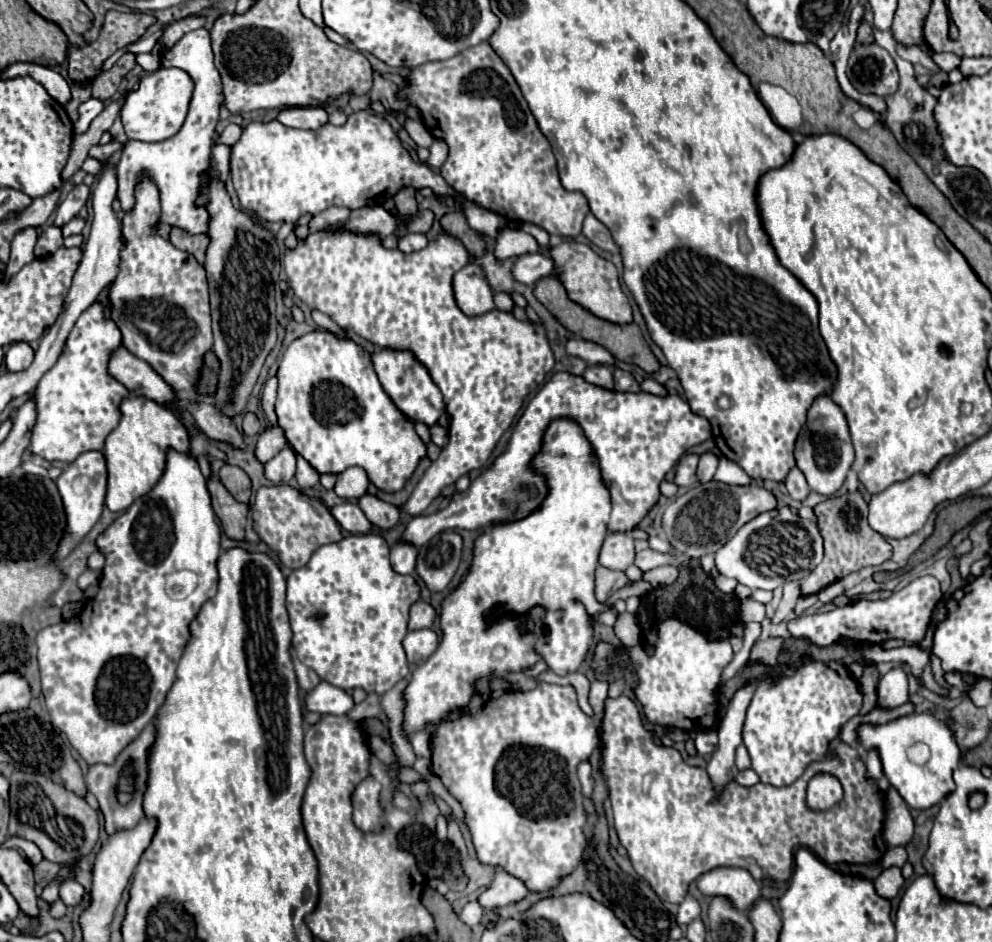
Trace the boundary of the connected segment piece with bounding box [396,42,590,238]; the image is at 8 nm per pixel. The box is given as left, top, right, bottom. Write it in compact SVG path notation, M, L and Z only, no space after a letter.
M488 42L470 46L444 62L428 62L412 68L404 78L404 86L398 88L396 98L416 106L424 126L434 134L434 138L448 144L450 154L440 168L442 178L470 202L502 214L510 222L532 222L548 234L576 238L582 232L582 222L590 212L586 196L562 188L550 142L540 132L510 70Z

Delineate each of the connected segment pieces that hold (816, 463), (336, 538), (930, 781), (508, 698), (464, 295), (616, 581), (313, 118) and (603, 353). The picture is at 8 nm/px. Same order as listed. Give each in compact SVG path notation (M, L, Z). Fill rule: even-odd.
M822 394L812 402L808 410L808 420L798 434L794 456L796 456L796 466L806 476L810 490L822 496L832 496L844 484L844 478L854 462L854 448L850 440L848 420L842 408L830 396Z
M286 484L258 490L254 502L254 528L258 536L272 550L278 552L282 566L288 570L298 570L306 566L310 556L316 552L316 548L332 542L340 542L344 538L338 522L332 518L330 510L318 498L310 498Z
M932 712L906 714L886 724L860 724L856 734L858 734L858 744L866 752L872 748L878 752L886 780L890 782L890 786L898 790L898 794L904 798L904 802L910 808L926 810L938 804L944 796L948 796L954 790L952 772L960 762L960 748L956 744L954 730L948 724L942 724ZM914 742L924 742L930 748L930 760L924 766L912 764L908 760L908 748Z
M538 684L534 690L528 692L520 692L520 690L510 690L508 694L500 696L498 700L488 702L480 714L476 716L464 716L458 720L450 720L440 724L434 734L432 734L432 772L442 780L442 784L446 786L446 790L460 802L460 806L464 808L464 824L468 826L468 832L472 836L478 860L482 864L494 866L494 868L502 868L508 874L516 876L518 880L524 882L524 886L532 892L548 892L552 888L556 888L560 884L562 878L566 878L568 874L572 874L578 864L582 862L584 850L588 846L588 840L584 836L584 824L586 824L586 810L584 810L584 796L582 796L582 786L578 780L578 764L588 760L590 754L596 750L598 746L598 732L594 728L594 722L590 716L586 716L578 702L576 702L576 692L572 686L558 686L558 684Z
M466 264L454 274L454 296L466 316L480 316L496 308L486 274L478 264Z
M598 566L596 568L596 600L606 604L608 598L620 590L622 586L626 586L628 578L624 572L614 572L614 570L608 570L604 566Z
M302 106L302 108L282 108L278 118L280 124L288 126L288 128L308 128L308 130L316 130L322 124L328 122L328 114L324 108L320 106Z
M574 338L566 344L566 350L574 356L580 356L588 364L602 364L602 366L614 366L614 356L600 344L588 342L582 338Z

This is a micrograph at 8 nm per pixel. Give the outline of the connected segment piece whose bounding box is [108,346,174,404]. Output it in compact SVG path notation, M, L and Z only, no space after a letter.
M116 348L108 360L108 374L122 382L130 392L142 394L158 404L172 400L172 388L140 358L126 348Z

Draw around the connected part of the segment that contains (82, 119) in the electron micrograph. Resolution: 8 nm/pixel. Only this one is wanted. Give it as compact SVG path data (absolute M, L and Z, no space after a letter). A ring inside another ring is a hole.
M90 98L86 100L84 104L80 104L78 108L78 122L74 124L74 134L82 134L88 130L90 122L104 110L104 104L102 100L96 100L96 98Z

